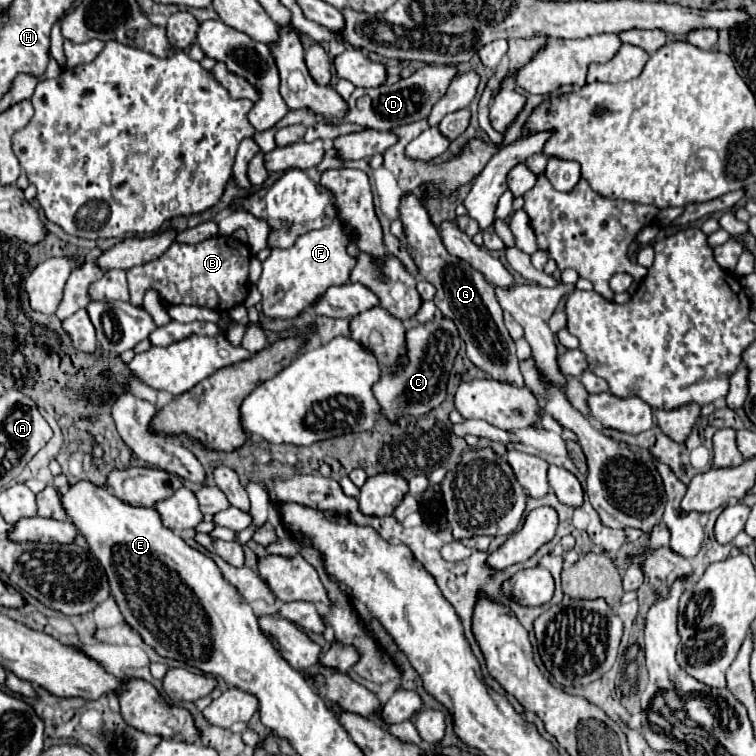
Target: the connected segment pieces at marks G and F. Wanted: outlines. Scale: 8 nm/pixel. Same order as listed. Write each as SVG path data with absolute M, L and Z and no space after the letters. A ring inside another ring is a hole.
M414 194L404 196L402 206L400 206L400 220L406 232L406 248L412 260L416 262L420 276L424 276L430 284L436 286L434 304L446 318L454 320L454 324L458 326L460 338L466 344L468 358L486 374L486 378L514 384L514 386L524 386L524 380L518 368L516 346L504 326L502 308L496 300L494 288L484 280L484 276L478 270L474 270L468 262L452 256L444 248L442 238L436 226L432 224L424 204Z
M338 220L322 230L312 230L300 236L292 248L274 248L272 254L262 262L262 276L258 290L262 294L262 312L268 318L292 320L302 314L304 308L314 306L330 286L342 286L348 282L350 270L356 260L346 252L348 236Z

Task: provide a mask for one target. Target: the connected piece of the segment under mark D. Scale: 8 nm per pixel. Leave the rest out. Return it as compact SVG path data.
M424 66L396 84L382 84L378 88L356 88L348 98L350 112L346 114L344 120L374 130L392 130L396 126L424 120L428 118L432 106L444 96L454 74L456 74L454 66Z

